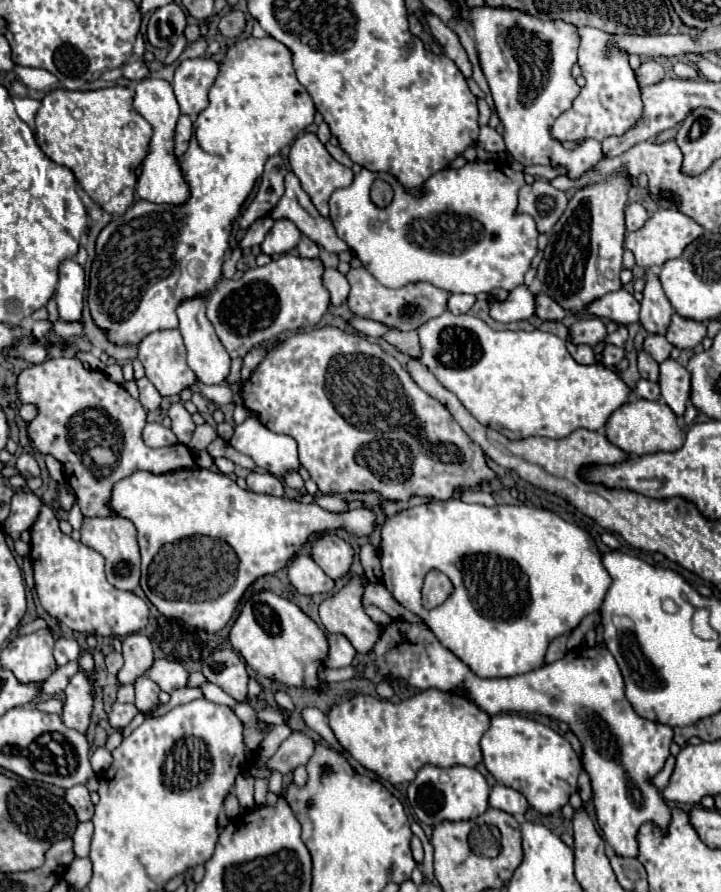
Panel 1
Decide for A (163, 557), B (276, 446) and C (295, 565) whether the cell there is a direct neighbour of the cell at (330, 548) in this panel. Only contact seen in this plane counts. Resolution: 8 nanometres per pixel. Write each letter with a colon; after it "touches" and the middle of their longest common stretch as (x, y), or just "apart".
A: touches (320, 533)
B: apart
C: touches (321, 568)

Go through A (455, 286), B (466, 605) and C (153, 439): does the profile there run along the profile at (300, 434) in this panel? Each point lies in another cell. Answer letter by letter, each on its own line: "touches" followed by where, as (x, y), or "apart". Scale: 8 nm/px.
A: apart
B: touches (446, 499)
C: apart

